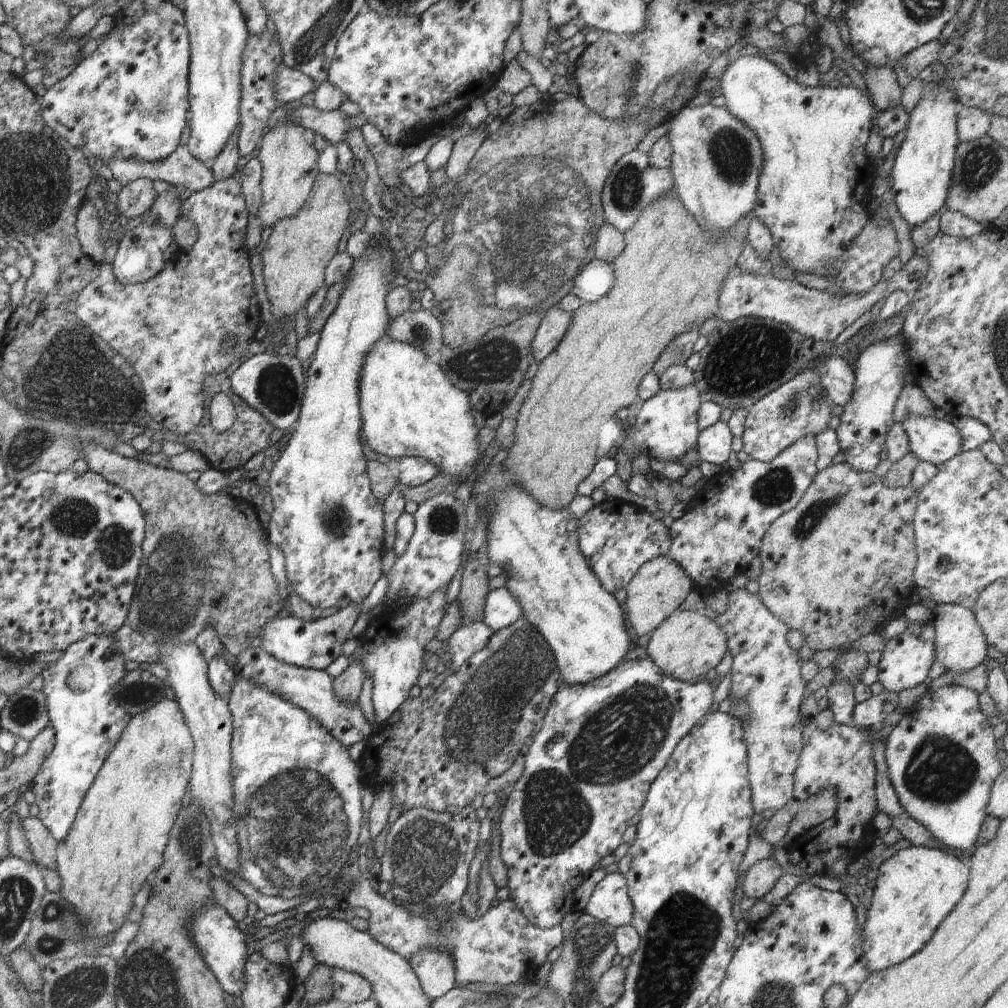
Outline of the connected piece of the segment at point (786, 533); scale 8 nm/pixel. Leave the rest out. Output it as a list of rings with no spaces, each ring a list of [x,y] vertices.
[[[846,462],[837,465],[832,464],[818,471],[800,502],[792,510],[781,514],[768,527],[761,540],[758,557],[762,563],[762,572],[757,580],[759,584],[758,598],[778,620],[784,621],[790,630],[802,632],[806,646],[812,650],[838,651],[846,649],[863,636],[876,632],[883,623],[888,623],[902,615],[905,608],[910,604],[912,594],[917,590],[913,579],[913,570],[917,563],[913,529],[916,505],[917,492],[911,486],[888,488],[883,483],[883,479],[875,473],[858,472]]]

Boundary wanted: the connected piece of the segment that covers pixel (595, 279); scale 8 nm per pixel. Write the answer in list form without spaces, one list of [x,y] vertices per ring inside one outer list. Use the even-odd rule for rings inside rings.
[[[593,258],[580,269],[571,294],[578,296],[584,303],[596,302],[610,292],[614,281],[613,266],[603,260]]]

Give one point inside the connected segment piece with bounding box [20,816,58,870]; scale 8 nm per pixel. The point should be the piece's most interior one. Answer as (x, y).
(44, 846)

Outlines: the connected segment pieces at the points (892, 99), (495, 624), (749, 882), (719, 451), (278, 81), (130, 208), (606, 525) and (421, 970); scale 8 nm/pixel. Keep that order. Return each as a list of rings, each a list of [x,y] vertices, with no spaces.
[[[866,65],[863,76],[877,110],[887,111],[901,104],[903,88],[896,81],[896,67],[873,67]]]
[[[505,586],[488,592],[481,621],[490,630],[493,632],[502,630],[522,616],[520,603]]]
[[[774,858],[755,862],[744,874],[742,892],[750,898],[762,898],[772,890],[780,876],[782,868]]]
[[[722,420],[700,431],[697,440],[697,456],[706,462],[722,465],[732,452],[732,431]]]
[[[282,63],[277,68],[277,77],[272,84],[275,86],[275,99],[279,100],[280,104],[298,101],[308,92],[317,89],[315,82],[309,76],[294,71]]]
[[[141,178],[123,186],[117,193],[114,203],[120,215],[132,220],[146,216],[156,198],[153,181]]]
[[[606,498],[601,503],[590,508],[586,514],[578,519],[578,522],[577,533],[580,552],[586,557],[588,564],[595,572],[602,586],[613,595],[620,588],[627,588],[632,577],[645,562],[656,557],[669,556],[671,545],[669,528],[660,519],[652,517],[648,509],[639,508],[627,501]]]
[[[421,948],[409,963],[430,1000],[444,996],[455,987],[455,966],[448,951]]]

